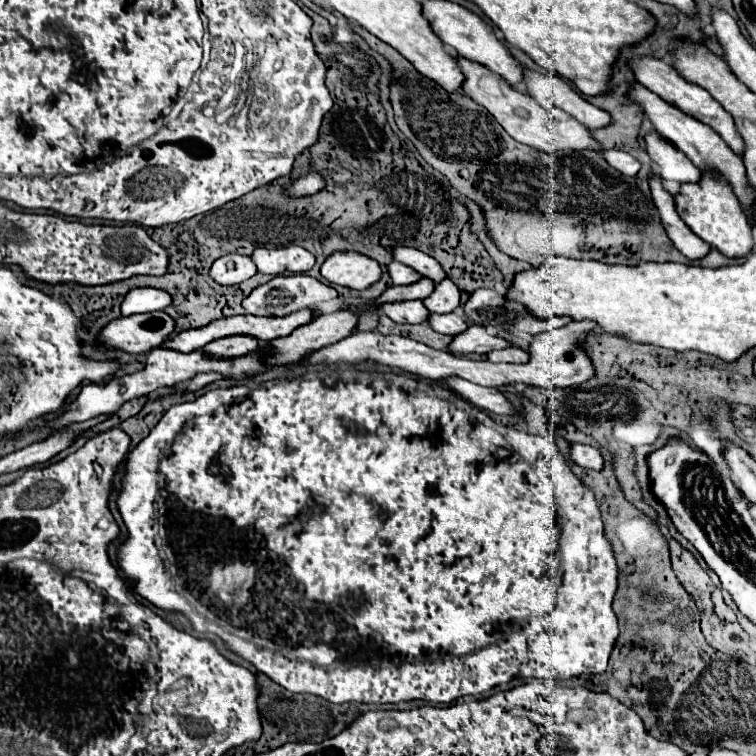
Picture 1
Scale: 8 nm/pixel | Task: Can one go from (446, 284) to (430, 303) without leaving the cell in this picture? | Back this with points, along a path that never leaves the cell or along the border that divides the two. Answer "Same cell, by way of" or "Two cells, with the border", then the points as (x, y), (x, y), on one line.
Same cell, by way of (441, 295)

